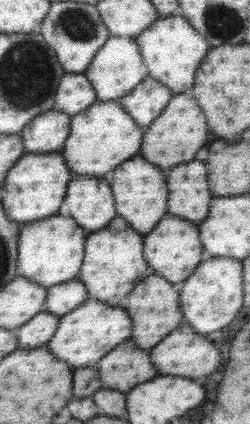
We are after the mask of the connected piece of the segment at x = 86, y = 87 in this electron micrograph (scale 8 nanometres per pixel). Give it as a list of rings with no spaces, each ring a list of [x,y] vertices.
[[[67,73],[56,90],[52,110],[73,117],[84,112],[97,100],[93,85],[83,74]]]

